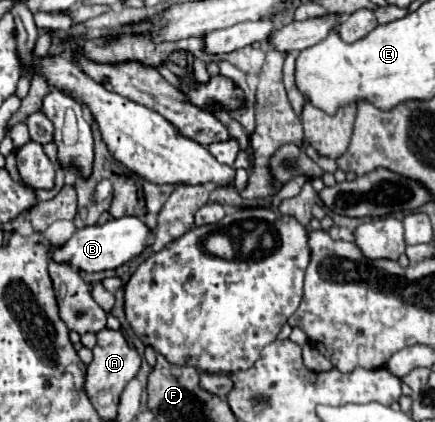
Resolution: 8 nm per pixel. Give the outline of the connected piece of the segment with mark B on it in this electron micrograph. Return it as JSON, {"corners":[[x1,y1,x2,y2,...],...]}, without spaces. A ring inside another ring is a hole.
{"corners":[[120,217,120,219,110,219,104,225,92,225,92,227,82,227,78,229,64,245,54,247,50,251,50,259,56,263,68,263,78,271,86,273,98,273,98,271,108,271,116,269,136,255,140,255,150,239,150,231,138,217]]}

